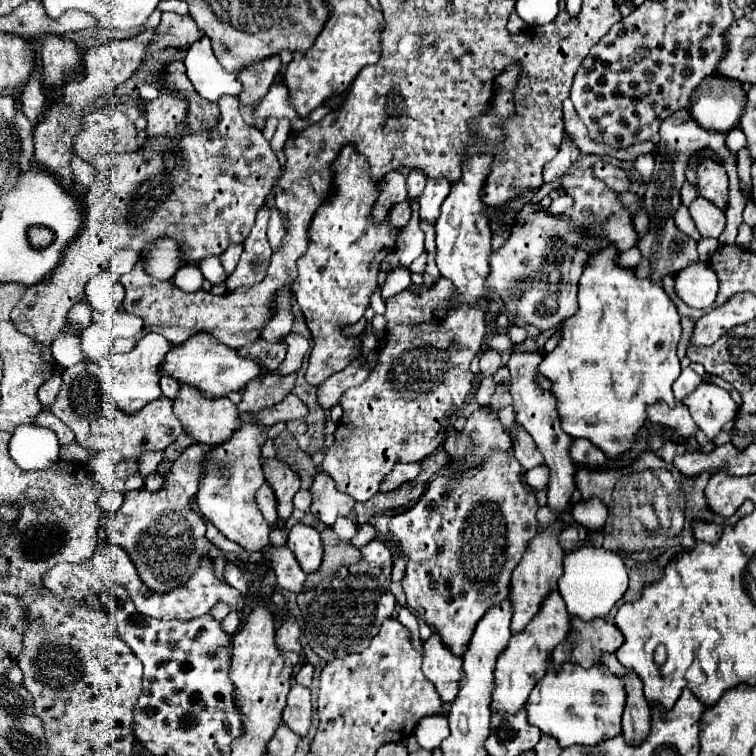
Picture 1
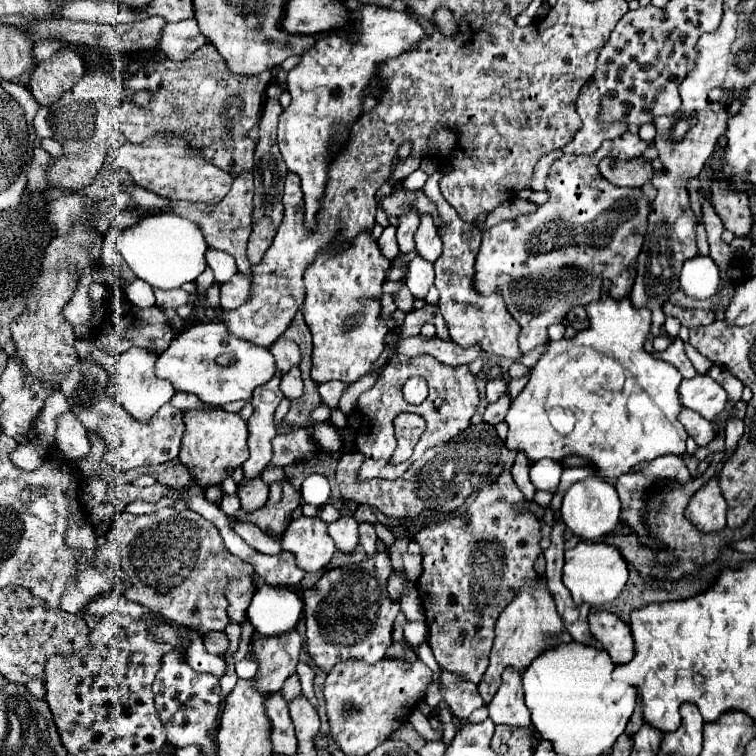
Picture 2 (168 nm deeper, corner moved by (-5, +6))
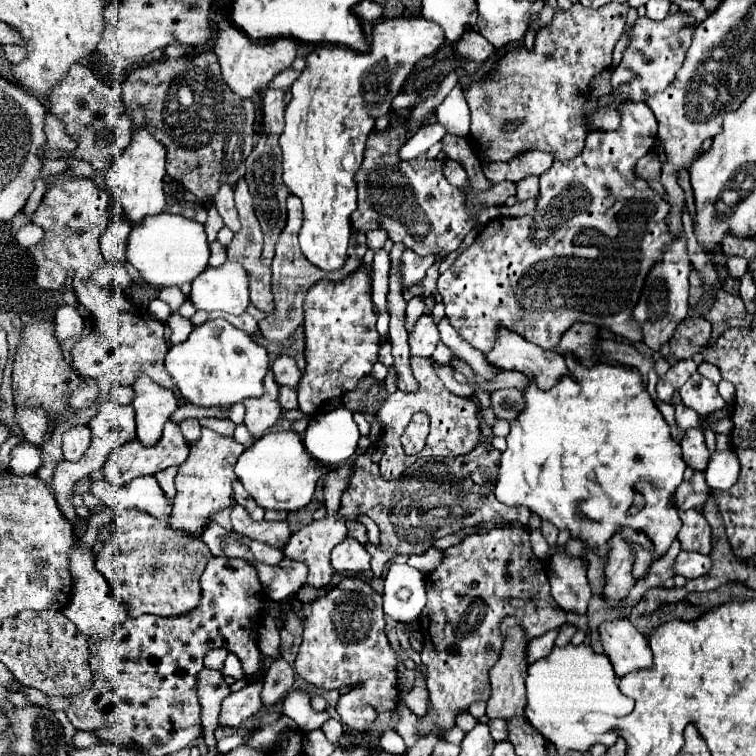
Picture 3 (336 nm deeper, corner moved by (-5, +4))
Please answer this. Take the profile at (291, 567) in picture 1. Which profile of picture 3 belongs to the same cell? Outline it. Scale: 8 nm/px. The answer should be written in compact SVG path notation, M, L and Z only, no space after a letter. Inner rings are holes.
M282 559L280 565L264 565L264 563L252 563L252 565L258 573L264 593L270 595L270 599L274 601L288 599L306 583L308 569L300 561Z

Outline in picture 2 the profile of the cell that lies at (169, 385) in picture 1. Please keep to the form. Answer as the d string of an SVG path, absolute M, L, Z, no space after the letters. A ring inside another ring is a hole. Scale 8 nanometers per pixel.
M176 391L176 395L174 395L174 399L170 401L180 413L188 413L188 411L192 411L192 409L210 409L204 401L200 401L196 395L186 395L186 393L182 393L182 391Z

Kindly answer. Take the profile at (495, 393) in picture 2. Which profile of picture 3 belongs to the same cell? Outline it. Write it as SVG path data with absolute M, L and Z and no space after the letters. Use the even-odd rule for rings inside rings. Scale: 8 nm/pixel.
M518 389L492 391L490 399L492 399L492 409L494 409L496 417L506 419L506 421L516 419L516 415L522 409L522 393Z

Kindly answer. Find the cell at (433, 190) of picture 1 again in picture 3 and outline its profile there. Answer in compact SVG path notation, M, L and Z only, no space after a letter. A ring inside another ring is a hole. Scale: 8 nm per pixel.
M406 249L406 253L402 255L402 289L412 287L416 283L420 283L426 277L426 271L436 263L434 257L418 257L418 253L414 253L412 249Z

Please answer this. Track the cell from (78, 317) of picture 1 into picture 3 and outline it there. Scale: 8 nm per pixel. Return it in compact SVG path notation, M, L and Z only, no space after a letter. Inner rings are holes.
M62 305L54 315L54 327L56 327L56 337L64 341L68 337L80 335L84 329L84 321L74 305Z

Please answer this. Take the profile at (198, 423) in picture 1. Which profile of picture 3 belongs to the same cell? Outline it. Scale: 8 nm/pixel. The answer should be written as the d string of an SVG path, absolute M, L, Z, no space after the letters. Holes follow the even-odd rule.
M202 427L200 439L190 447L188 459L180 465L176 475L176 497L174 497L174 511L170 527L198 535L206 523L212 519L212 515L228 505L232 505L232 481L236 479L234 465L238 457L244 453L246 447L242 447L234 437L222 437L220 433L214 433L208 427Z

